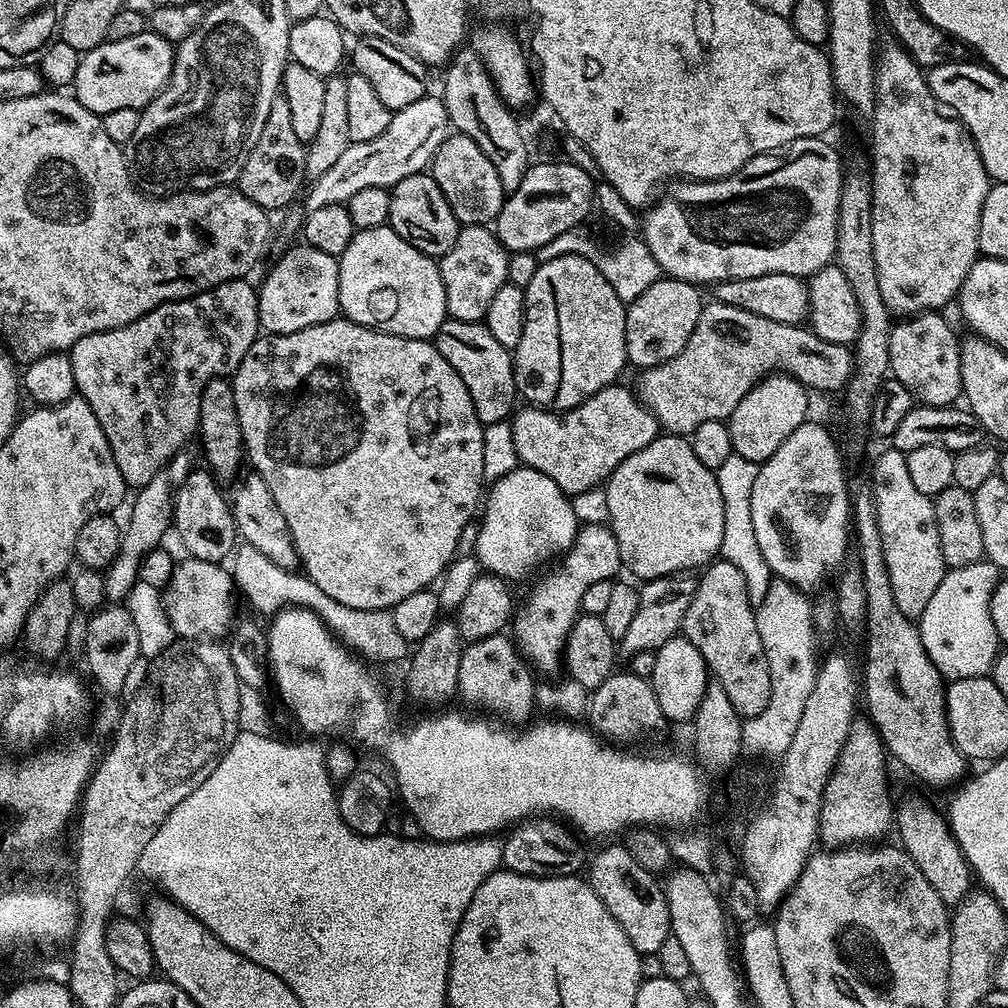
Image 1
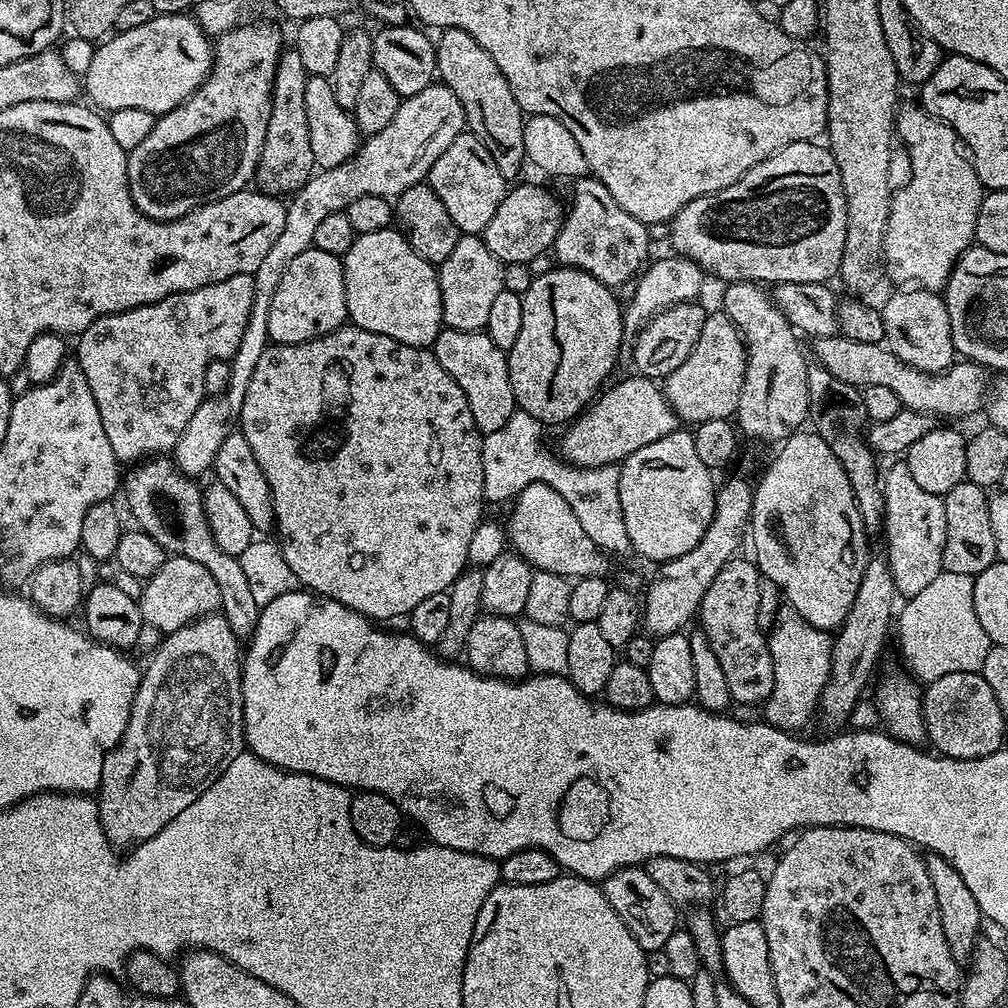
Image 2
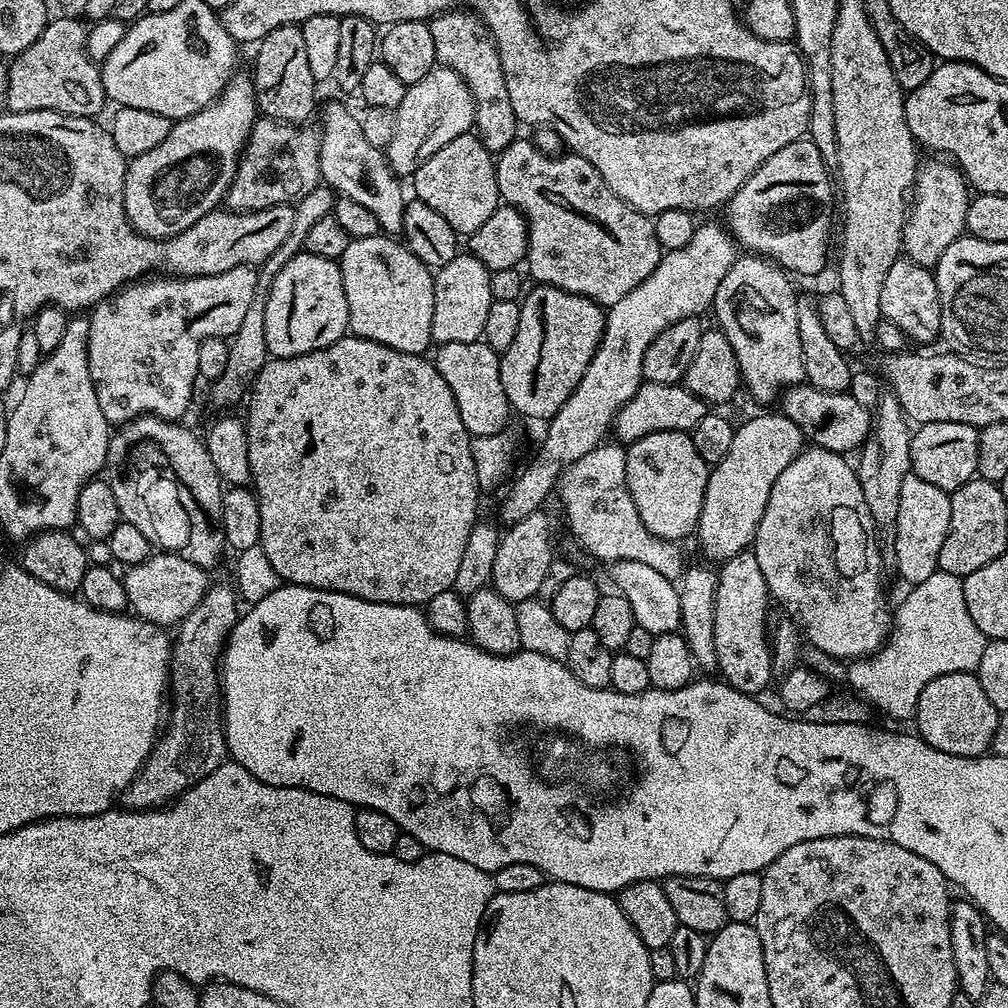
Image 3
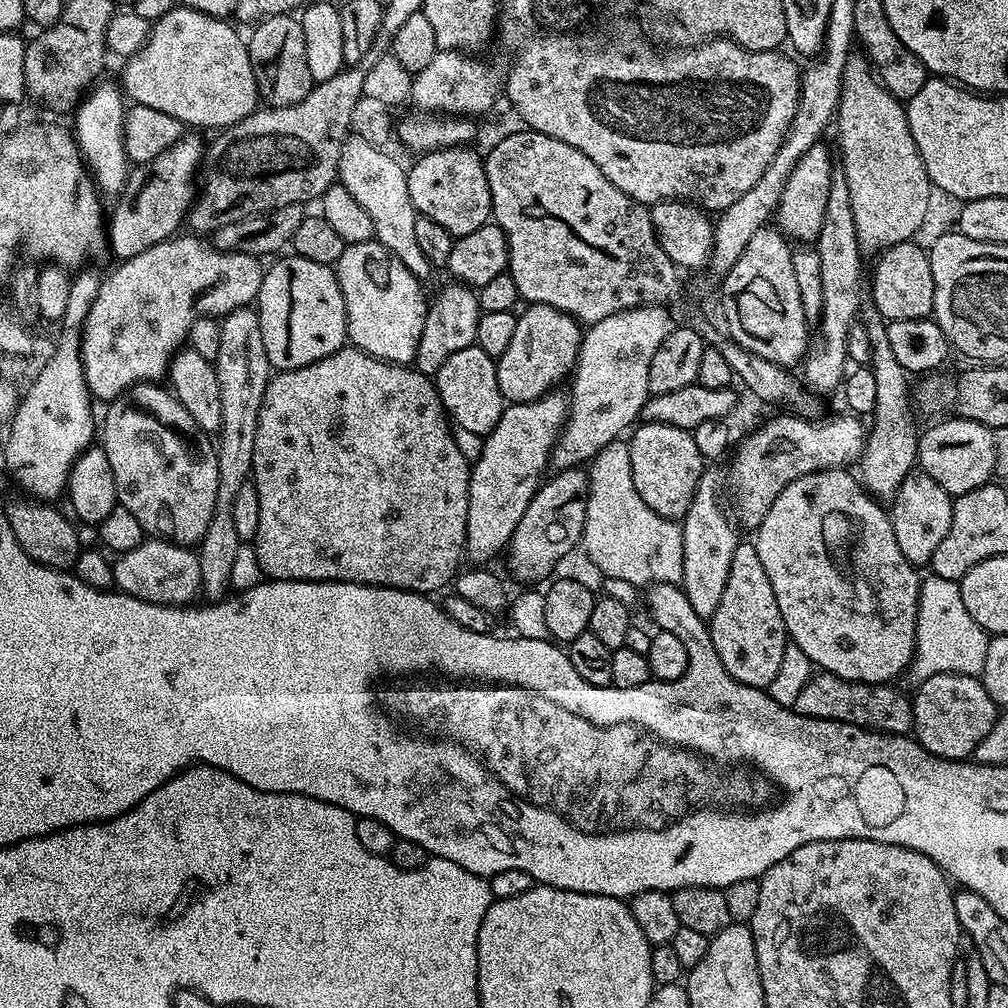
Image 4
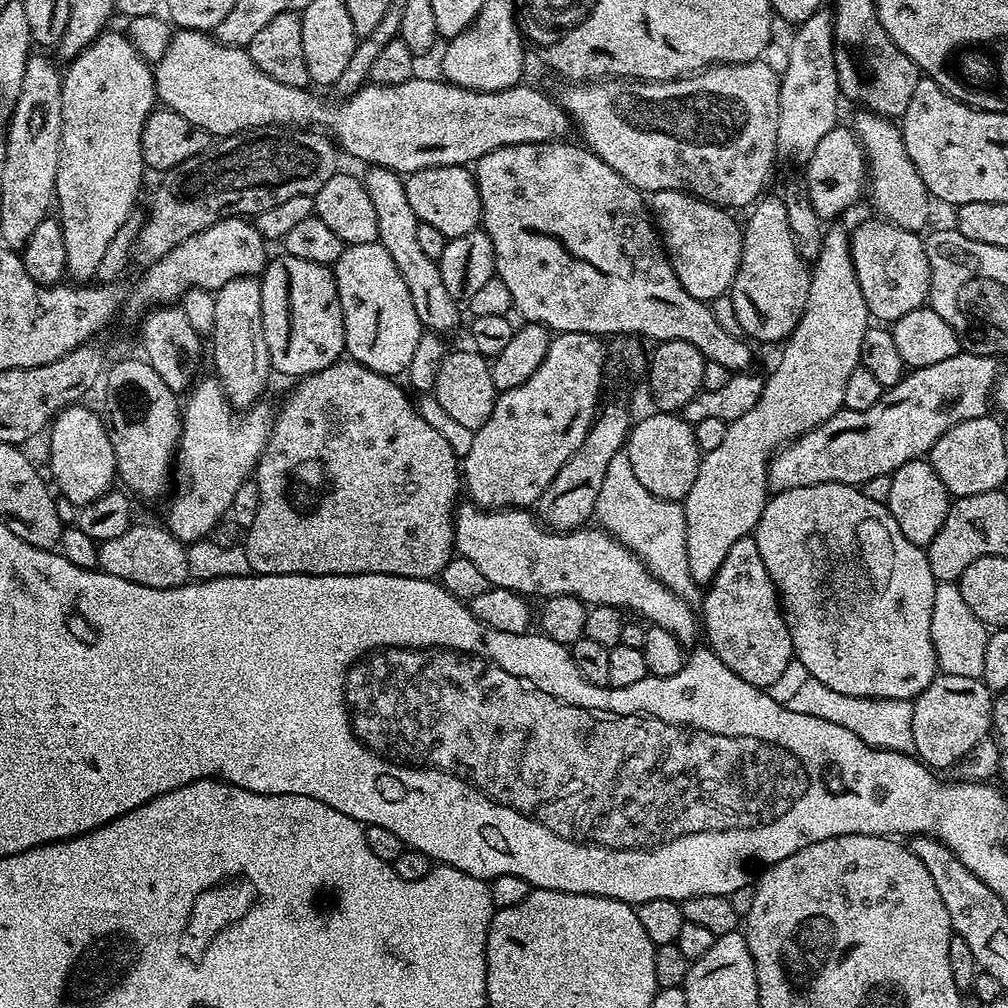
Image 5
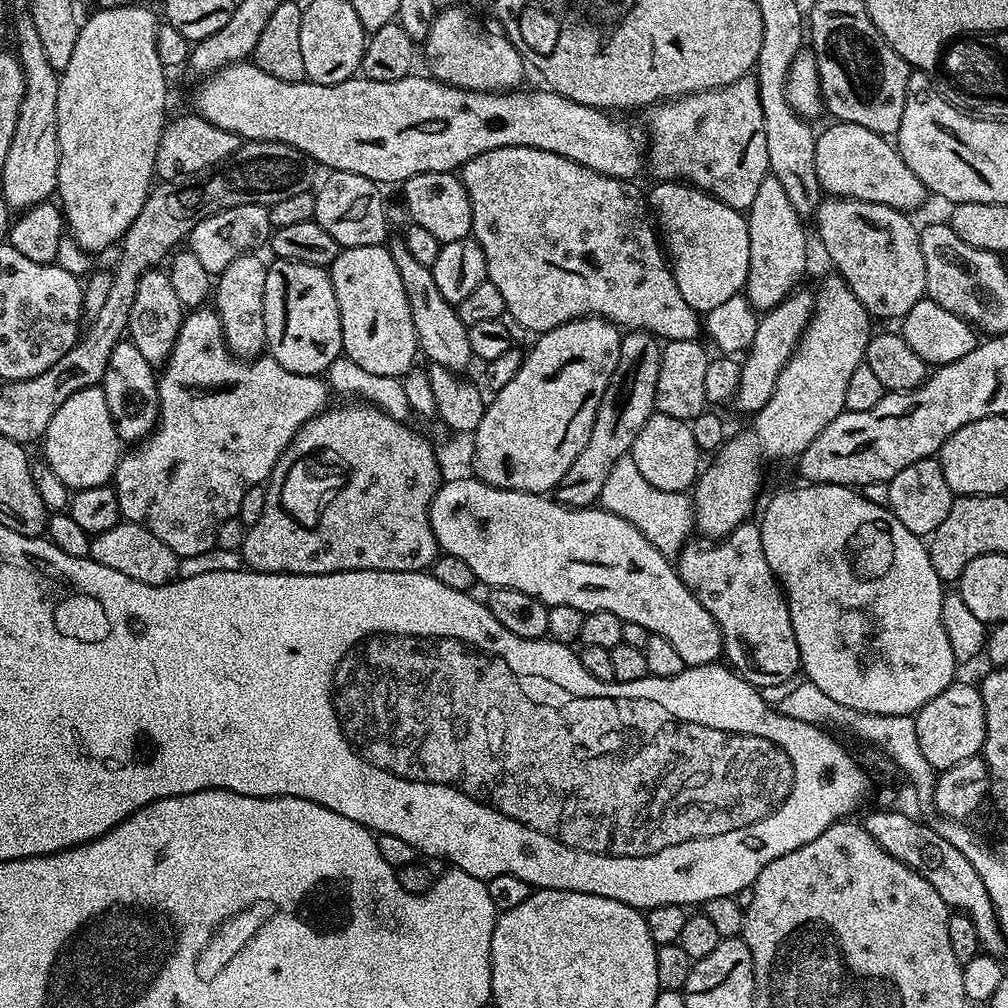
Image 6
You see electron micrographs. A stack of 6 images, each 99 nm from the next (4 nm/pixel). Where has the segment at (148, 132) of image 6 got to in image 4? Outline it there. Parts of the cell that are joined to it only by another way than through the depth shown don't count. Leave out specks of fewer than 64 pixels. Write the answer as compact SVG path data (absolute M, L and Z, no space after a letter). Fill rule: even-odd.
M119 83L99 84L83 97L74 109L74 135L76 145L80 148L80 154L88 165L88 171L95 180L97 189L105 197L116 198L124 191L124 183L128 181L130 171L130 161L124 149L126 96ZM91 268L80 270L71 277L72 285L70 286L70 294L66 298L66 314L64 319L59 321L58 328L60 328L60 337L56 340L56 345L52 348L52 353L48 356L48 361L40 368L40 373L32 380L32 385L28 388L28 393L25 391L21 400L16 408L15 415L12 416L8 428L8 441L4 444L4 464L8 467L8 472L12 475L12 480L21 488L21 493L27 494L29 497L35 498L41 502L55 501L55 496L63 497L65 495L68 486L68 475L72 469L72 464L82 455L86 449L93 443L92 435L94 437L98 432L98 420L92 417L92 404L94 405L94 397L91 392L88 391L88 383L86 382L86 374L84 373L84 367L82 366L82 354L80 353L80 337L84 331L84 320L90 314L90 306L94 302L94 298L98 298L98 290L100 289L100 281L102 279L101 273L96 273Z

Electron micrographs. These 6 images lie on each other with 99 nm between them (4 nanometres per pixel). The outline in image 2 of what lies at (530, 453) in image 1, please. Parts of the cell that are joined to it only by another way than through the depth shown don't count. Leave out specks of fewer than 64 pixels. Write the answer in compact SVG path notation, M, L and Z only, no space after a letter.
M631 374L625 380L617 382L613 388L607 387L595 397L594 403L585 408L575 420L563 429L564 437L560 440L559 455L569 464L576 464L579 468L597 468L607 464L619 465L634 450L642 450L642 446L650 446L650 442L658 442L666 434L677 431L682 422L674 414L664 396L664 389L657 381L649 376Z

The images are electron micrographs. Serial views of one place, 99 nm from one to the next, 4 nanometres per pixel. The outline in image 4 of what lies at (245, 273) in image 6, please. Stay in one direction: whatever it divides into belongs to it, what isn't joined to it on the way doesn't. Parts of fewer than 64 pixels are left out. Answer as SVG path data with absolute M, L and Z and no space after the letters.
M255 307L239 308L220 320L218 358L214 362L218 374L218 394L222 398L222 422L214 451L218 462L218 494L210 526L200 539L200 586L209 601L215 602L229 591L234 554L238 554L241 538L234 530L234 494L249 483L254 462L254 434L258 432L258 410L262 394L270 379L266 346L262 342L260 313Z

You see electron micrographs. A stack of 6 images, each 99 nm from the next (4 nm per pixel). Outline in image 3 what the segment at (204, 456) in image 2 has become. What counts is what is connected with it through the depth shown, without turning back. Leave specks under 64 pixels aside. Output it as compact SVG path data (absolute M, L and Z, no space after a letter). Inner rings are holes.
M436 66L417 84L407 85L402 102L394 109L396 129L386 147L386 159L393 172L401 178L411 177L422 161L446 146L446 142L465 135L473 127L475 114L472 91L454 70ZM316 198L299 201L295 205L295 210L294 226L291 234L286 238L286 242L282 242L282 246L278 246L278 250L274 250L274 254L270 254L270 258L266 258L264 263L259 265L254 302L250 302L246 315L242 318L242 326L238 326L238 330L230 338L228 346L230 358L226 358L226 370L222 370L222 374L217 380L211 381L212 396L220 404L236 404L239 400L241 403L242 394L249 391L252 381L262 370L265 360L269 359L270 353L266 346L266 298L272 285L272 279L278 274L278 270L282 270L282 266L286 266L286 262L290 262L290 258L294 258L301 252L310 226L314 226L314 222L322 214L322 208Z

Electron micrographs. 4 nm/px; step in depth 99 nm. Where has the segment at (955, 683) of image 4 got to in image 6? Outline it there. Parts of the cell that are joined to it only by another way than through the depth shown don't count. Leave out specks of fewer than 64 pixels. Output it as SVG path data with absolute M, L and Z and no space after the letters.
M953 682L938 694L938 698L930 698L926 706L915 713L918 743L922 748L922 756L930 762L935 770L943 770L955 766L958 762L971 756L979 756L984 751L986 738L986 710L982 702L979 687L973 684Z

